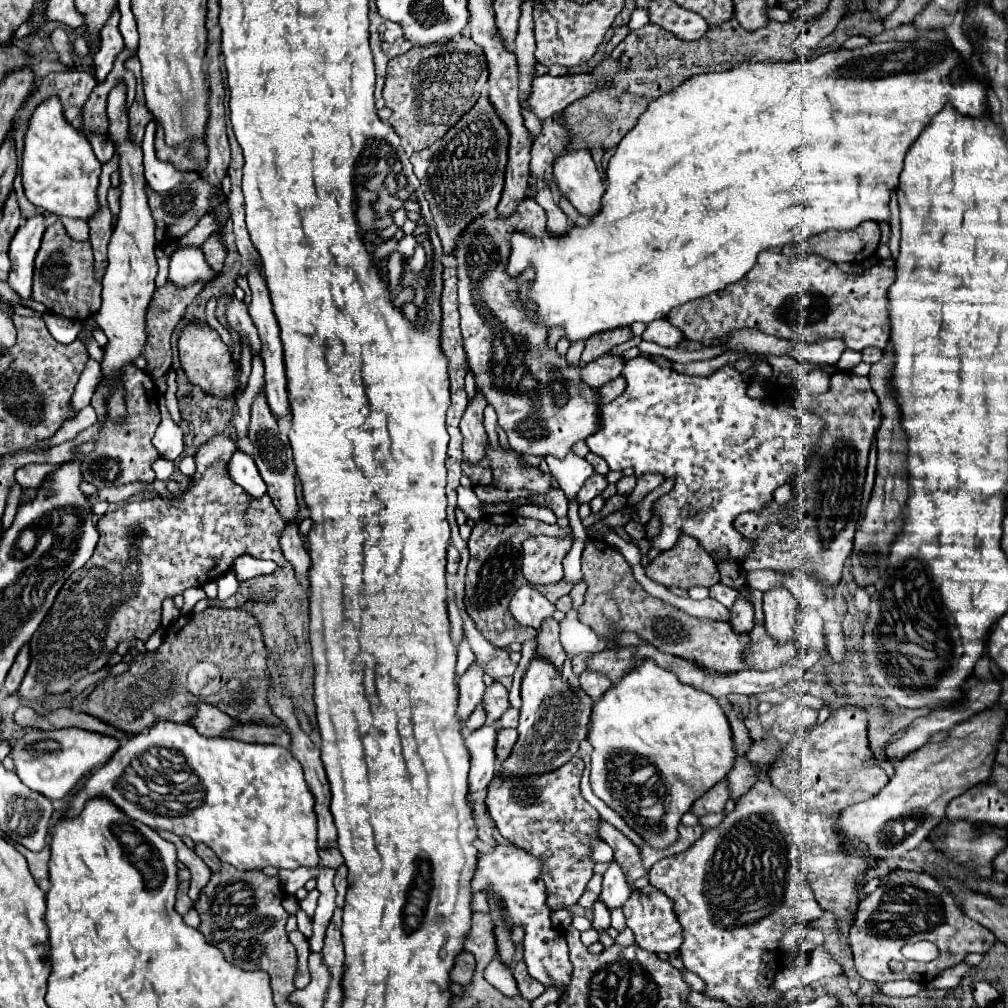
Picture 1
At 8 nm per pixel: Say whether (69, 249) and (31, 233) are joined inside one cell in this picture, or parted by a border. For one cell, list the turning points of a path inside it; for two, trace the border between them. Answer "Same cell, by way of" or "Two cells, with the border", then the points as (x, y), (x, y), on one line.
Two cells, with the border (32, 297), (33, 271), (35, 266), (36, 254), (40, 249), (41, 241), (44, 232), (47, 228)

